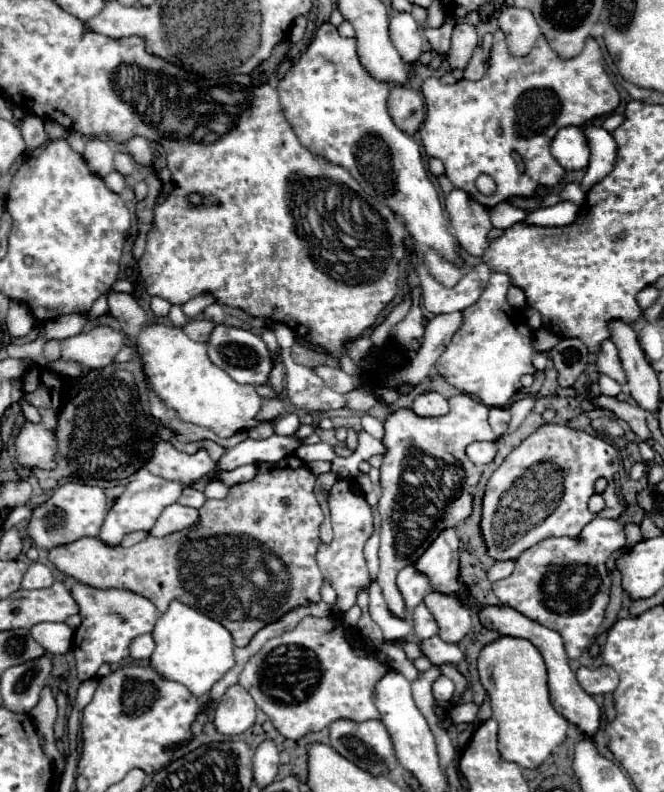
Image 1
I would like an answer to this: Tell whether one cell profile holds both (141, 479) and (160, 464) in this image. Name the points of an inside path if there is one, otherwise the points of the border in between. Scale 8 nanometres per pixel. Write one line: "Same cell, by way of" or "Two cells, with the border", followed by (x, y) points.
Two cells, with the border (145, 466), (153, 475), (163, 477), (163, 479), (169, 481), (178, 481), (179, 483), (182, 483), (184, 486)

